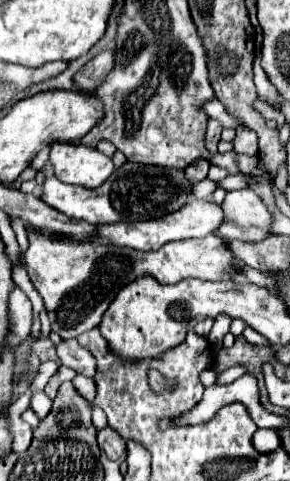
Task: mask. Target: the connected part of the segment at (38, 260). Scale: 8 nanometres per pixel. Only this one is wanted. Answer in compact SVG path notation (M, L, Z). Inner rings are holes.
M216 234L200 240L170 242L154 252L134 252L132 248L110 248L108 244L98 246L88 242L58 244L56 240L46 240L46 236L30 236L24 262L32 284L48 308L52 330L64 340L78 338L82 332L100 326L102 314L118 290L140 276L152 276L160 284L176 284L186 278L226 280L238 270L234 256L230 256L224 240Z

